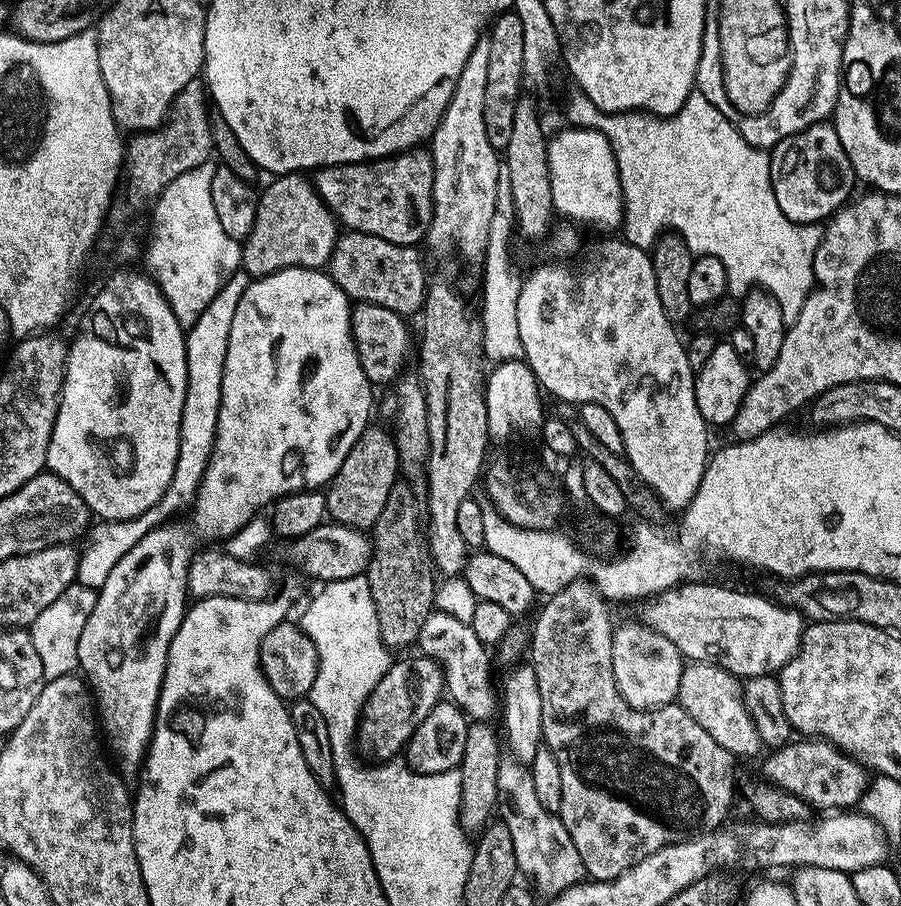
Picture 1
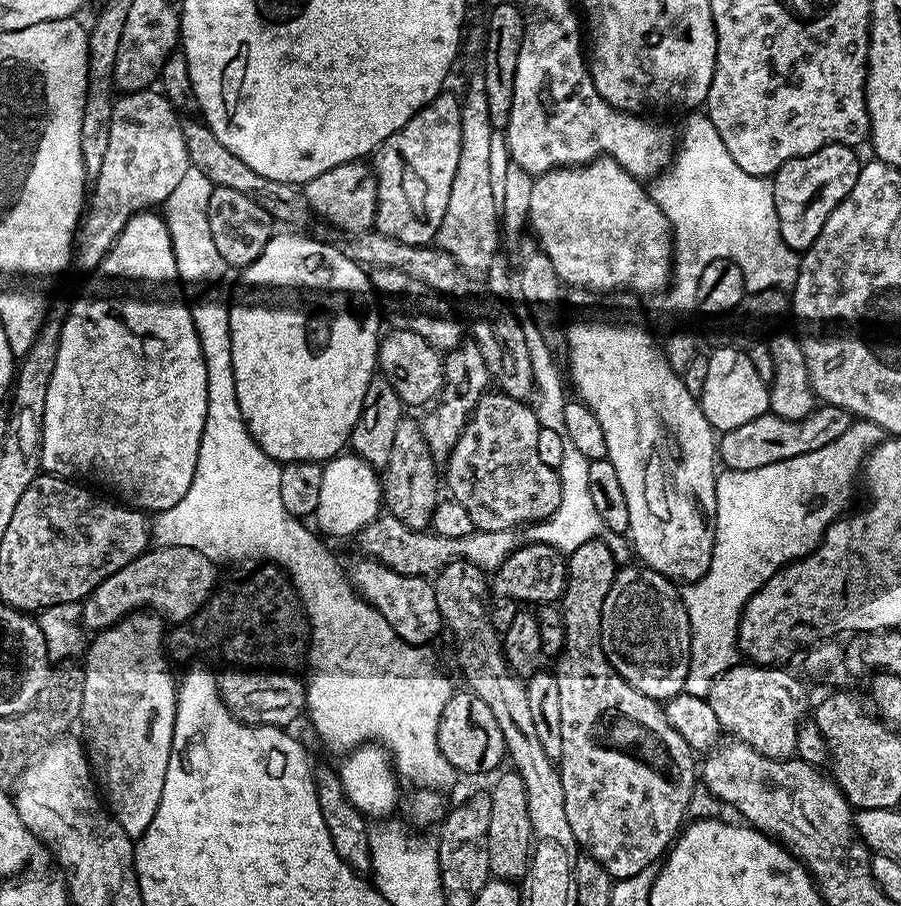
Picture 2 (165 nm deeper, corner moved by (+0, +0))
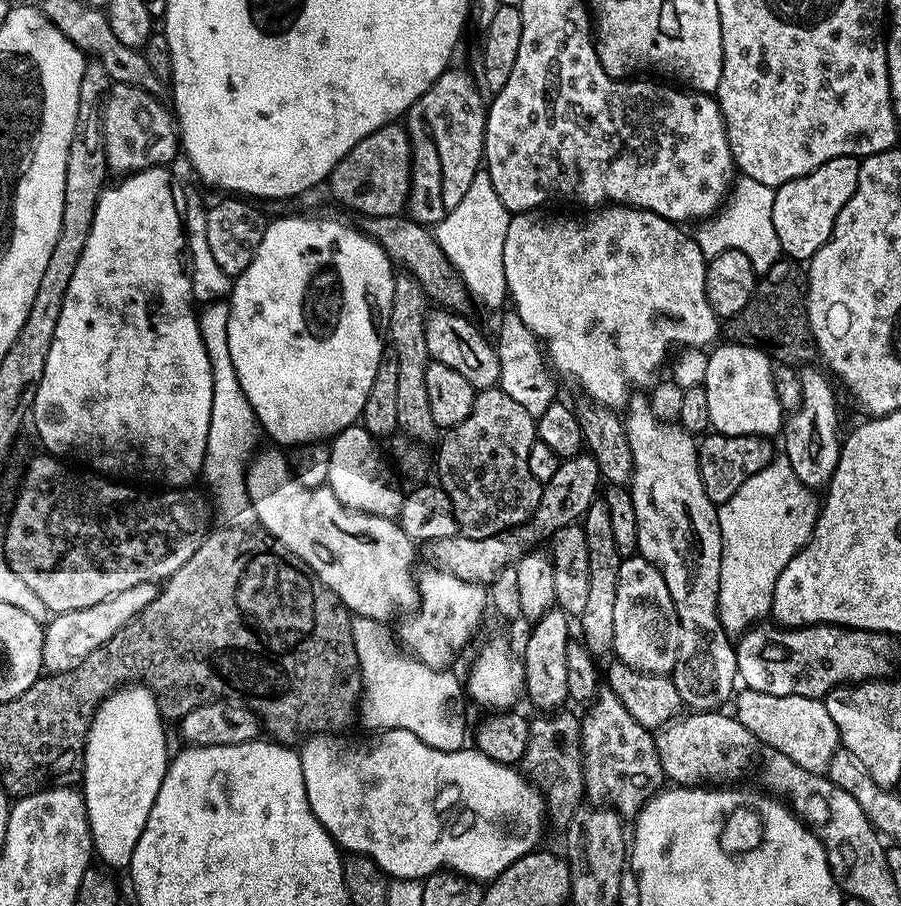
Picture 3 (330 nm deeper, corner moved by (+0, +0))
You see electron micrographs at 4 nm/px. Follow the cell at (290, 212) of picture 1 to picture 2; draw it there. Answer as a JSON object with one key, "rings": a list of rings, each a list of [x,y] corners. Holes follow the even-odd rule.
{"rings":[[[359,159],[334,166],[334,170],[318,174],[318,178],[310,178],[310,182],[303,185],[302,191],[309,209],[315,215],[317,212],[326,223],[333,224],[338,231],[344,232],[343,234],[356,236],[359,232],[373,231],[376,222],[378,186],[371,163]]]}

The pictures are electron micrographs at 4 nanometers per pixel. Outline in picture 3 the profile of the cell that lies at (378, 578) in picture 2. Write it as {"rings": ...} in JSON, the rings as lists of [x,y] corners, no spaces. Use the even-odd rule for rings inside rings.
{"rings":[[[268,446],[263,450],[257,451],[253,455],[247,469],[246,469],[246,490],[248,497],[252,503],[252,509],[256,515],[256,524],[259,525],[263,531],[271,534],[278,542],[282,542],[282,546],[286,546],[294,554],[298,554],[298,558],[302,558],[302,562],[306,562],[314,570],[314,574],[318,574],[318,578],[322,578],[322,582],[326,582],[326,586],[330,586],[330,590],[334,590],[334,594],[338,594],[338,598],[346,605],[349,612],[355,614],[357,617],[366,620],[378,620],[381,622],[391,621],[391,616],[399,617],[401,614],[411,614],[420,606],[420,586],[418,583],[417,573],[412,573],[412,563],[416,560],[417,545],[413,542],[405,532],[400,529],[399,523],[396,520],[387,520],[381,516],[374,514],[366,514],[358,510],[350,510],[346,506],[342,506],[342,502],[338,502],[338,498],[334,494],[334,490],[330,487],[323,488],[307,488],[302,486],[302,482],[296,480],[295,474],[292,472],[292,466],[287,455],[284,456],[279,447]]]}

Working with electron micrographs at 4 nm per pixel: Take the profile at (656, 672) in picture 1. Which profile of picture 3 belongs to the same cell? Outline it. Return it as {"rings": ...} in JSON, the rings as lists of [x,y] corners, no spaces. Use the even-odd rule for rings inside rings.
{"rings":[[[639,554],[621,559],[618,570],[618,594],[614,594],[614,642],[611,651],[616,652],[615,659],[621,664],[626,664],[639,672],[649,672],[655,676],[667,676],[676,669],[678,650],[680,649],[680,619],[678,610],[674,606],[674,598],[670,598],[670,590],[666,586],[666,578],[662,578],[660,571],[655,568],[645,556]]]}

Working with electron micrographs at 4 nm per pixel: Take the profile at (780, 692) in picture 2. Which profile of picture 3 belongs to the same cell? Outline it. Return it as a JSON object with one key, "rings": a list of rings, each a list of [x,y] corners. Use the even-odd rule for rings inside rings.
{"rings":[[[741,687],[735,693],[735,704],[736,720],[742,722],[765,749],[786,754],[786,758],[798,762],[802,770],[827,773],[830,758],[842,747],[838,726],[834,726],[834,718],[830,718],[823,699],[798,694],[762,694],[762,690]]]}

